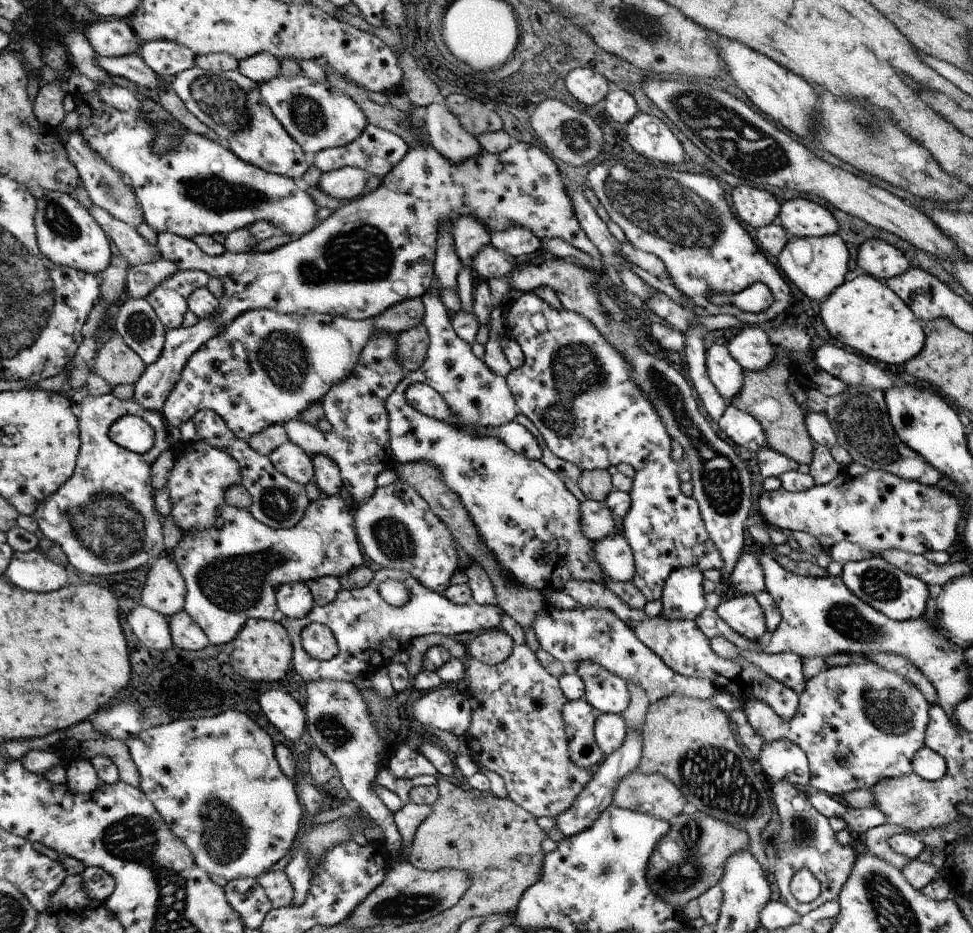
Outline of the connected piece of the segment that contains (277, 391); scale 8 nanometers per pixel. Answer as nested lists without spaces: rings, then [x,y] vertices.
[[[270,309],[249,310],[248,313],[241,314],[231,323],[228,323],[226,325],[226,330],[224,330],[220,336],[213,336],[190,357],[185,369],[182,370],[178,384],[174,386],[174,390],[170,392],[169,400],[164,402],[161,413],[165,415],[165,418],[168,420],[168,425],[179,427],[186,421],[190,421],[201,410],[214,410],[214,412],[218,413],[218,416],[224,418],[224,422],[226,422],[228,428],[230,428],[240,440],[248,442],[250,438],[257,437],[258,434],[260,434],[262,430],[266,430],[268,426],[284,424],[284,422],[290,422],[300,418],[310,406],[317,405],[318,402],[322,403],[326,394],[330,392],[333,386],[340,385],[341,382],[344,382],[346,378],[354,372],[354,369],[357,368],[361,353],[365,350],[365,346],[368,342],[372,340],[373,334],[377,332],[377,323],[372,322],[372,320],[374,320],[374,318],[354,320],[322,313],[289,315]]]

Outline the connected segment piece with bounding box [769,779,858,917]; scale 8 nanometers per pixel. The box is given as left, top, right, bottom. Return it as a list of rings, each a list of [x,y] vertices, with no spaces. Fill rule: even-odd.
[[[769,780],[771,798],[780,816],[780,831],[775,839],[776,862],[772,866],[772,879],[777,896],[782,896],[794,912],[804,916],[822,906],[825,902],[836,901],[846,880],[852,874],[858,853],[854,845],[842,846],[836,840],[836,833],[830,826],[829,818],[822,816],[808,800],[808,796],[798,785],[786,780]],[[808,868],[820,881],[820,894],[809,903],[801,903],[791,890],[791,879],[798,870]]]

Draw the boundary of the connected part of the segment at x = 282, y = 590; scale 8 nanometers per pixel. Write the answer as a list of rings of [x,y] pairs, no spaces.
[[[291,582],[275,590],[277,609],[289,619],[301,619],[314,608],[314,596],[306,582]]]

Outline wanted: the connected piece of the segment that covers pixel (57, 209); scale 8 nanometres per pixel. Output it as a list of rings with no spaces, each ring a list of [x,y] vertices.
[[[44,191],[37,202],[37,242],[45,260],[97,276],[109,268],[115,251],[112,240],[86,207],[72,195],[60,191]]]

